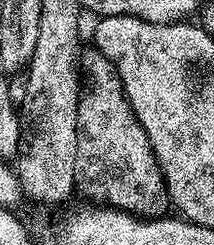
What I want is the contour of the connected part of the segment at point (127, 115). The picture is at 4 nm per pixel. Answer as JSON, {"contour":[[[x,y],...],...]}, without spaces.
{"contour":[[[90,50],[86,60],[84,56],[85,85],[78,101],[78,153],[76,154],[76,178],[74,186],[77,195],[87,196],[94,206],[118,208],[121,212],[133,212],[143,218],[158,218],[165,208],[171,207],[170,196],[166,193],[166,183],[162,180],[162,171],[156,154],[144,134],[144,126],[136,118],[132,106],[122,89],[116,70],[110,65],[110,59],[97,50]]]}

